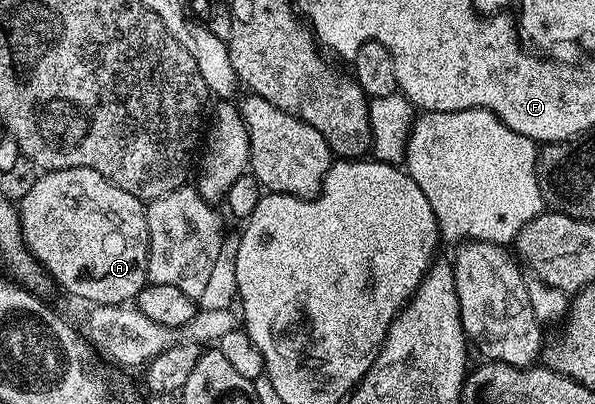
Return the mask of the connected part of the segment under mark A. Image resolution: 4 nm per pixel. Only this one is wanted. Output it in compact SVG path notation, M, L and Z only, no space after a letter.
M64 168L39 173L28 196L20 199L16 209L26 249L47 275L53 281L55 278L68 293L94 306L121 306L133 303L148 285L146 261L150 245L146 206L143 199L132 196L132 192L124 192L124 188L112 184L100 176L100 172L92 168Z

